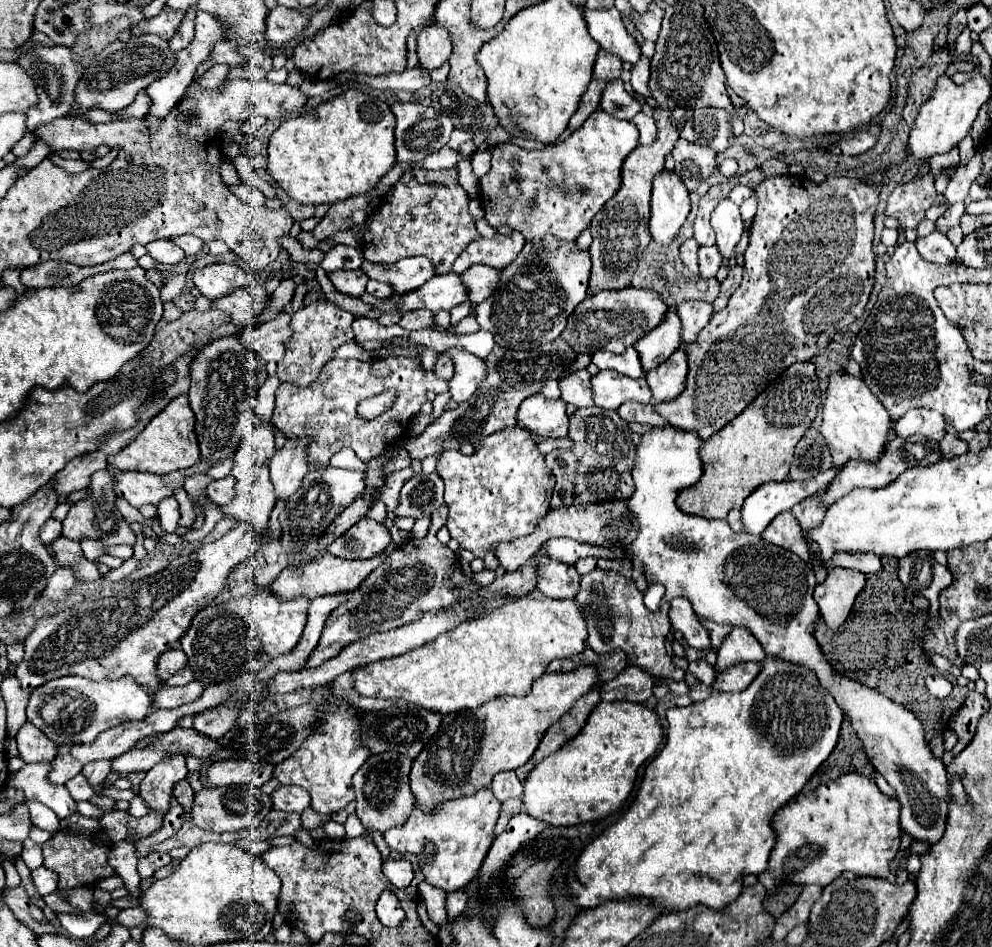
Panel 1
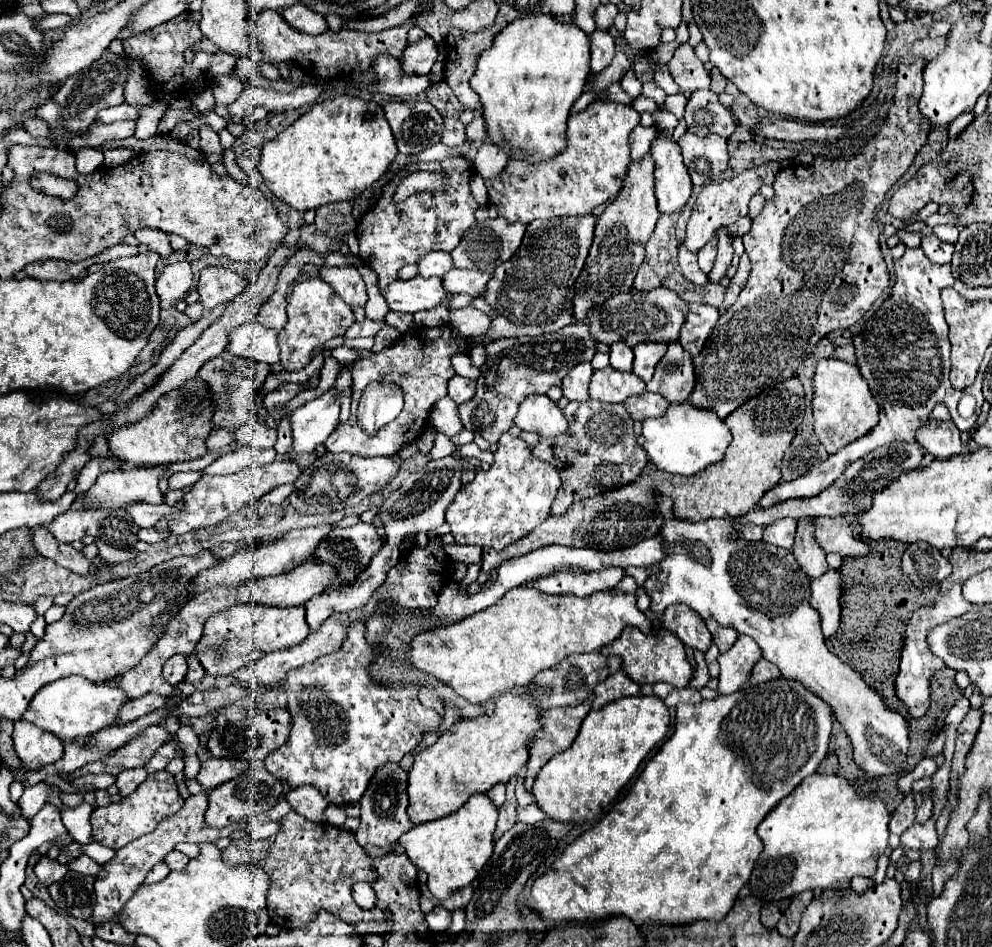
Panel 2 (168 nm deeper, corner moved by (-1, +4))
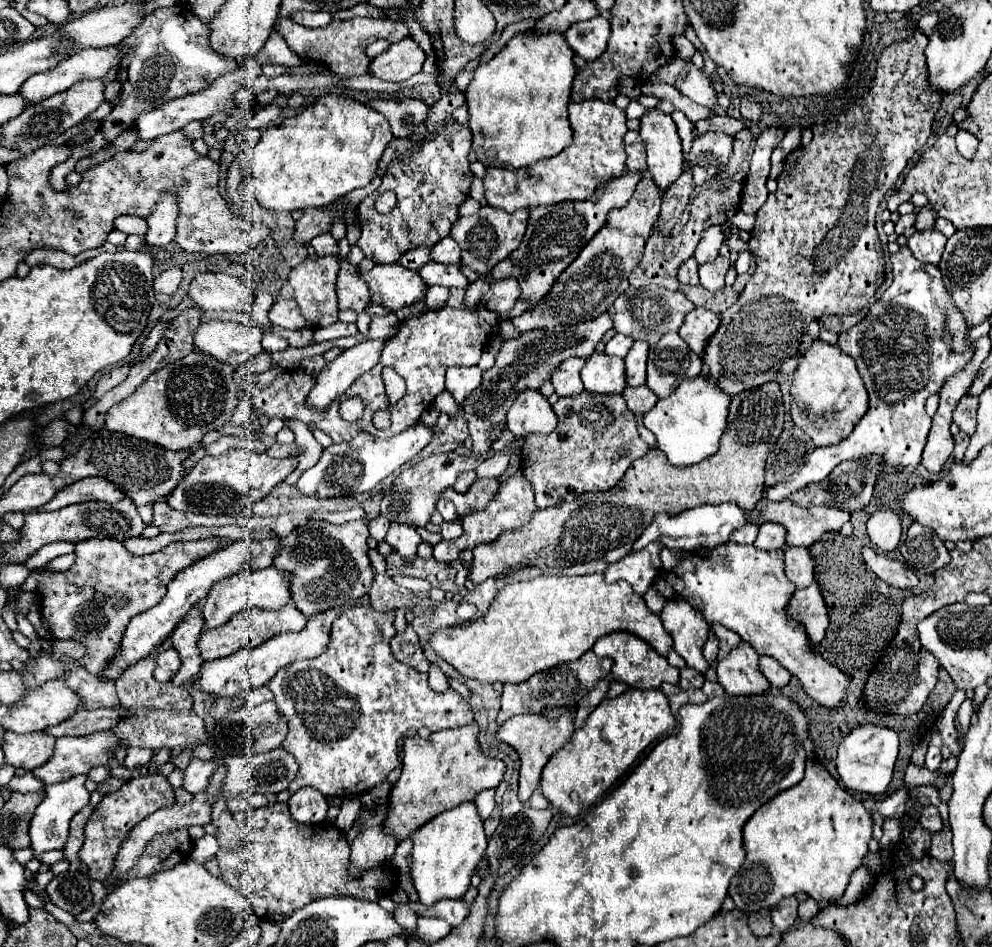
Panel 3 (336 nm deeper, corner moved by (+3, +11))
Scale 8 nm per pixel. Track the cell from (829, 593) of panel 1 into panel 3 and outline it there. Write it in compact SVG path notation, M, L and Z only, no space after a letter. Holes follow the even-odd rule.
M812 582L810 586L796 590L790 600L788 612L796 620L802 620L812 644L818 644L824 638L830 620L828 620L828 610L820 594L818 582Z

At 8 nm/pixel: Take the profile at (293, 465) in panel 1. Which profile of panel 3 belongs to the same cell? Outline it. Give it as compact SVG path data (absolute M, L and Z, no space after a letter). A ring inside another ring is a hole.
M366 340L344 350L336 360L328 362L318 374L314 388L306 396L306 406L318 412L328 410L328 406L340 398L360 374L378 364L382 348L384 340Z

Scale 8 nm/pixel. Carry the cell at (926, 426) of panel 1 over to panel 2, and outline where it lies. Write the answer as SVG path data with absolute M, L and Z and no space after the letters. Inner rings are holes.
M930 419L918 433L918 443L926 453L934 455L934 459L950 459L962 451L960 431L954 421L934 421Z

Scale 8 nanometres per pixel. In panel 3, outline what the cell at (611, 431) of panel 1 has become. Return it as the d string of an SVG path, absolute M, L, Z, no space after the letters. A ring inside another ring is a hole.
M584 390L576 396L560 398L552 408L558 416L556 430L550 434L530 434L526 436L526 442L522 446L522 470L534 484L538 508L556 506L558 502L570 502L574 500L574 496L582 492L610 490L610 486L614 488L618 480L624 476L624 472L630 468L630 464L650 450L650 446L642 442L636 430L634 414L626 408L622 396L606 396Z

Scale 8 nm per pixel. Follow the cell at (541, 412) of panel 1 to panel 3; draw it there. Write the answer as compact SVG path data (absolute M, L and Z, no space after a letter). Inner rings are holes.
M522 390L508 412L508 430L514 436L542 432L550 434L558 420L546 396L538 390Z

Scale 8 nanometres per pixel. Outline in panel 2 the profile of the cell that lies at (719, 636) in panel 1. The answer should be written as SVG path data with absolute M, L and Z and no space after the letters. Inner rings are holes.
M712 619L706 621L706 625L708 625L712 639L714 639L716 647L720 649L720 653L726 653L732 647L732 643L738 639L738 631L734 631L732 627L722 627L722 625L714 623Z

